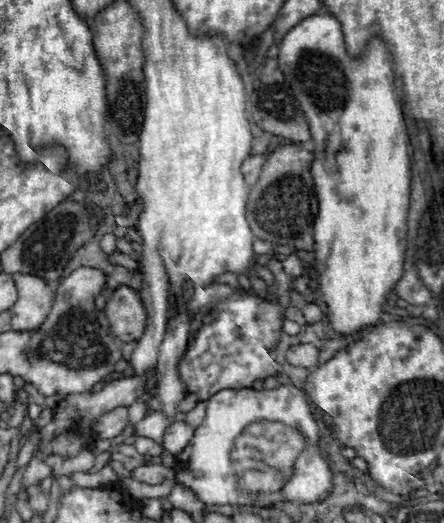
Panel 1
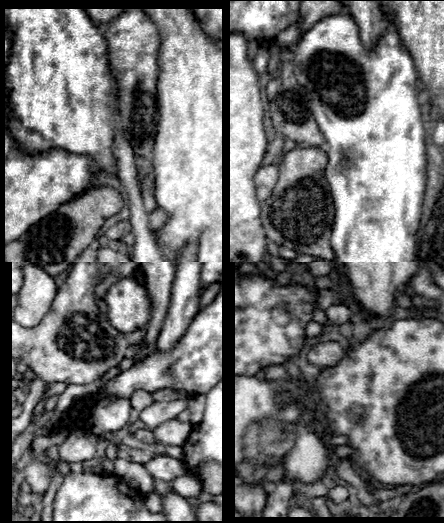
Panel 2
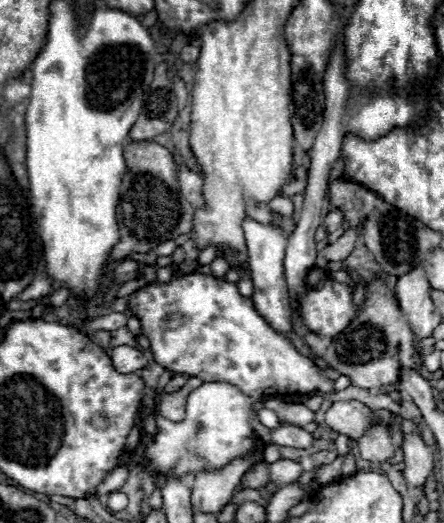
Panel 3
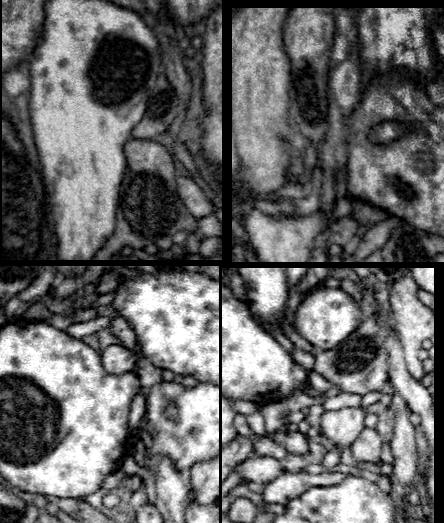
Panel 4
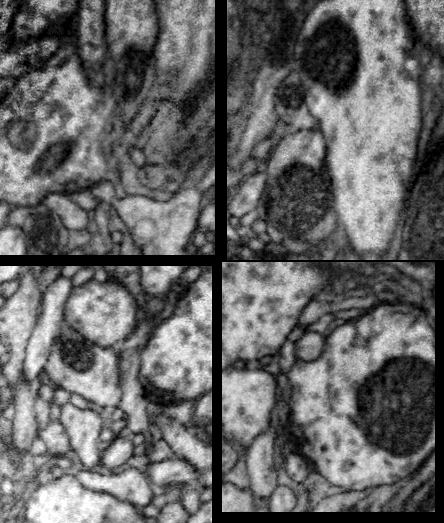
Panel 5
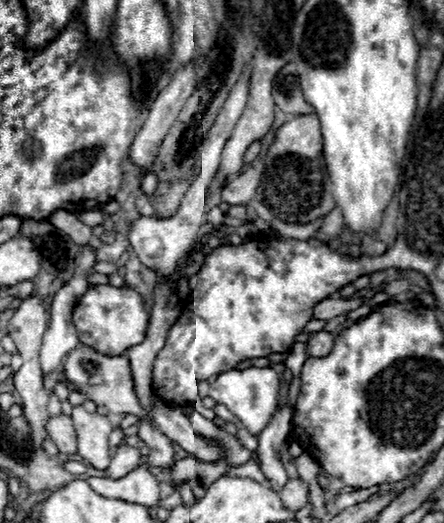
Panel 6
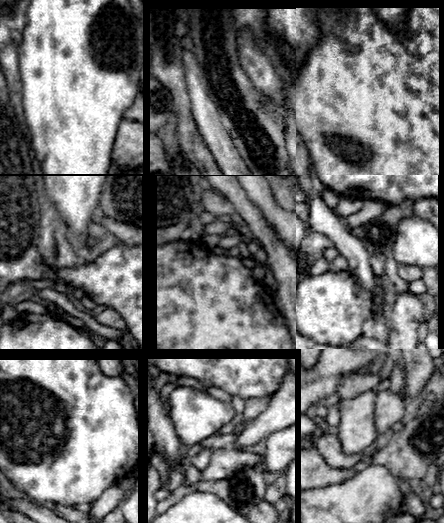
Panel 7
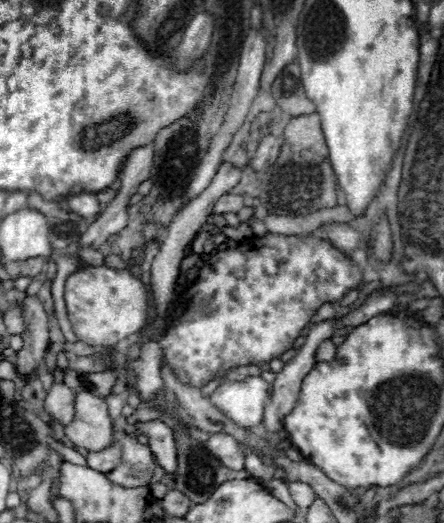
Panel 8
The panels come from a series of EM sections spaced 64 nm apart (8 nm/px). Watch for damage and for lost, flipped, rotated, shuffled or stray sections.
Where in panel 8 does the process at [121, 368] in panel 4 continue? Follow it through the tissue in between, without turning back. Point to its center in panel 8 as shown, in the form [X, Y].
[327, 351]

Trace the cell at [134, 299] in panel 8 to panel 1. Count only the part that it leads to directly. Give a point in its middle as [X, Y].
[127, 318]

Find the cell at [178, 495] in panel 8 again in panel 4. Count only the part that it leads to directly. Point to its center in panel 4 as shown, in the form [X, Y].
[241, 511]

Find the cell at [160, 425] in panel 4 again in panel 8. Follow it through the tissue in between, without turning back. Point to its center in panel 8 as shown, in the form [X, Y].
[245, 402]

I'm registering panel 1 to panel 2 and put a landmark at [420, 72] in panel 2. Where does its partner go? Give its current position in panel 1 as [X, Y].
[404, 64]

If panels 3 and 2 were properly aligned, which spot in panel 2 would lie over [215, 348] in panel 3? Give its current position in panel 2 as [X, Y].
[241, 341]

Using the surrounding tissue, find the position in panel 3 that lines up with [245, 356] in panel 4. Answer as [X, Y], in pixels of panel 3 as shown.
[252, 349]

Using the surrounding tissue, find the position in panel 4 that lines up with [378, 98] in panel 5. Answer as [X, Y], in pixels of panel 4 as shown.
[72, 98]

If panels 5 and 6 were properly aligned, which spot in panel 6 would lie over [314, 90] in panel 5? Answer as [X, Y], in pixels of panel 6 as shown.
[310, 81]

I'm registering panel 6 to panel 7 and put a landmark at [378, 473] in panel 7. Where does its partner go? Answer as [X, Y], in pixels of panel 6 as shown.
[70, 485]

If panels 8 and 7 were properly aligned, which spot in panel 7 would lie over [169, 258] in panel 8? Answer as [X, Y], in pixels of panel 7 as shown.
[282, 259]

